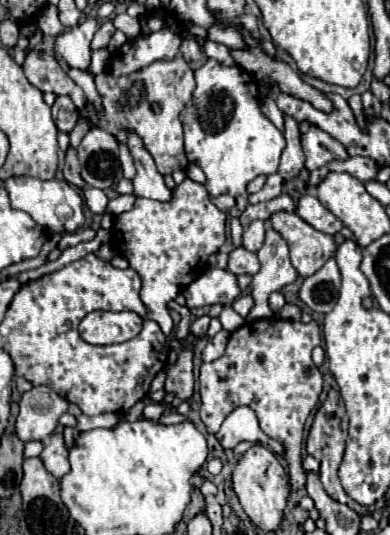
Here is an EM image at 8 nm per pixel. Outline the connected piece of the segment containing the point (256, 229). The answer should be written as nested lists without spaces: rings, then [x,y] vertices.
[[[252,221],[250,227],[244,231],[242,247],[252,251],[252,253],[256,253],[264,243],[264,231],[266,231],[266,223],[264,221]]]

